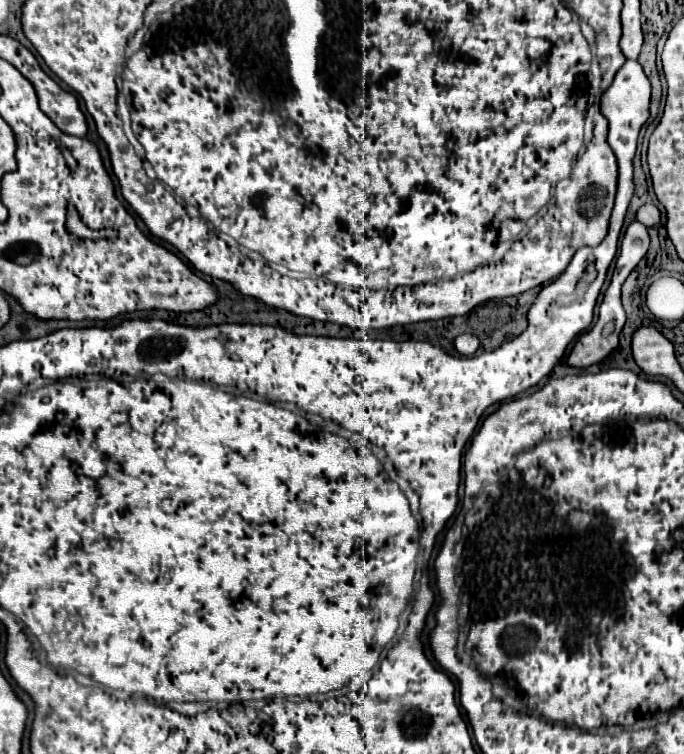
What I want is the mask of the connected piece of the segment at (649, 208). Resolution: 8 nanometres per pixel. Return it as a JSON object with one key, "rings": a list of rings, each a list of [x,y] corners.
{"rings":[[[644,204],[638,208],[636,212],[636,220],[642,222],[646,228],[654,228],[660,224],[660,210],[654,206],[654,204]]]}

